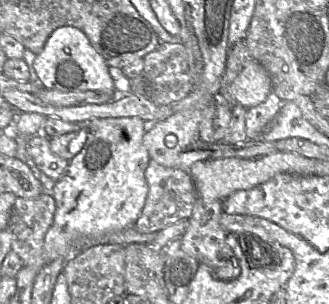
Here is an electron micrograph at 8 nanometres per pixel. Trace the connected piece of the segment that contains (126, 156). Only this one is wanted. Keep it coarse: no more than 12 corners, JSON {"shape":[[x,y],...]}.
{"shape":[[138,117],[90,119],[55,181],[44,262],[134,227],[151,158]]}

